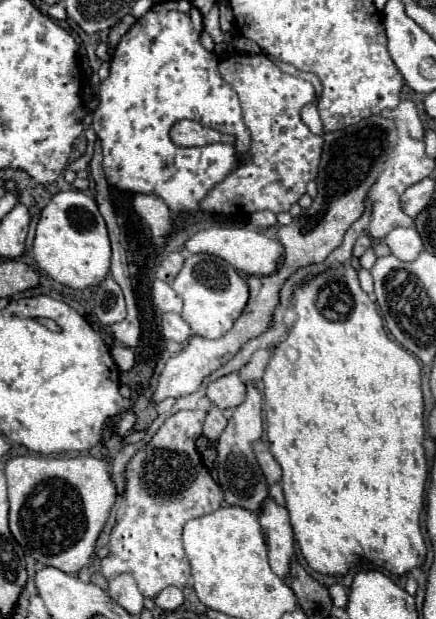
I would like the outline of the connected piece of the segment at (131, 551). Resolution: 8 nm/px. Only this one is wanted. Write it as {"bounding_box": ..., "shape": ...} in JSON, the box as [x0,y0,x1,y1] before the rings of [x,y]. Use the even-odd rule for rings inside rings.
{"bounding_box":[96,410,224,600],"shape":[[[180,410],[172,414],[154,438],[132,456],[124,472],[124,518],[120,522],[116,518],[114,526],[107,520],[96,542],[96,552],[100,548],[110,548],[110,552],[108,549],[108,554],[102,558],[100,572],[106,578],[114,578],[124,572],[132,574],[138,582],[138,590],[152,600],[166,586],[194,589],[192,566],[188,564],[182,548],[182,528],[188,520],[210,514],[224,502],[222,488],[202,464],[195,445],[202,434],[202,422],[202,410]]]}

